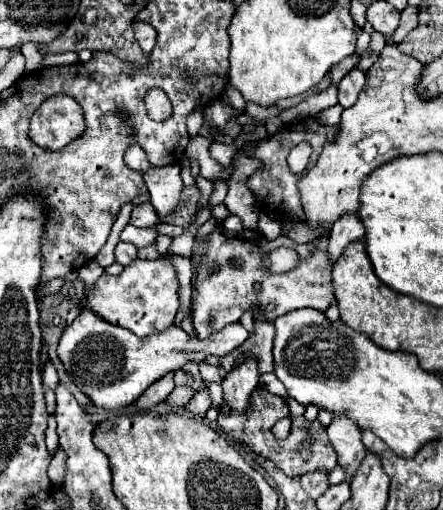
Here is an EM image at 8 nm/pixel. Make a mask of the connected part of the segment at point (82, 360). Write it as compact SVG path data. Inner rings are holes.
M85 307L77 315L77 319L65 327L57 353L71 379L95 405L107 411L117 411L133 403L153 381L161 379L165 373L181 369L185 361L203 361L207 355L227 355L247 337L247 329L241 321L237 321L215 333L215 337L203 341L197 337L189 337L181 327L175 325L155 337L141 339L129 329L113 325Z

